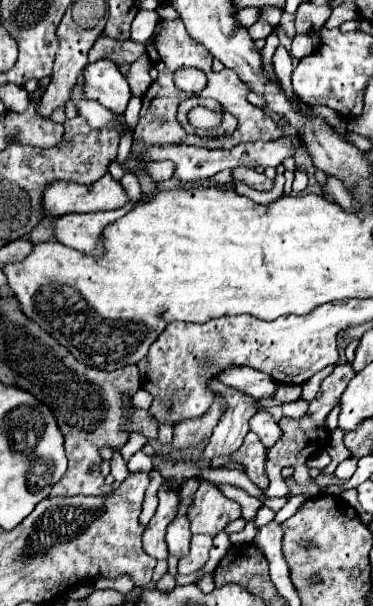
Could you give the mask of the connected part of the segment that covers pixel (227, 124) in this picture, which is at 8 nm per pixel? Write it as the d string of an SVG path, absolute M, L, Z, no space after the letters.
M225 113L223 119L221 119L221 125L219 125L219 127L213 127L213 129L195 129L195 127L193 127L193 133L197 133L197 135L213 135L213 137L217 137L217 135L231 135L235 129L237 129L237 119Z

